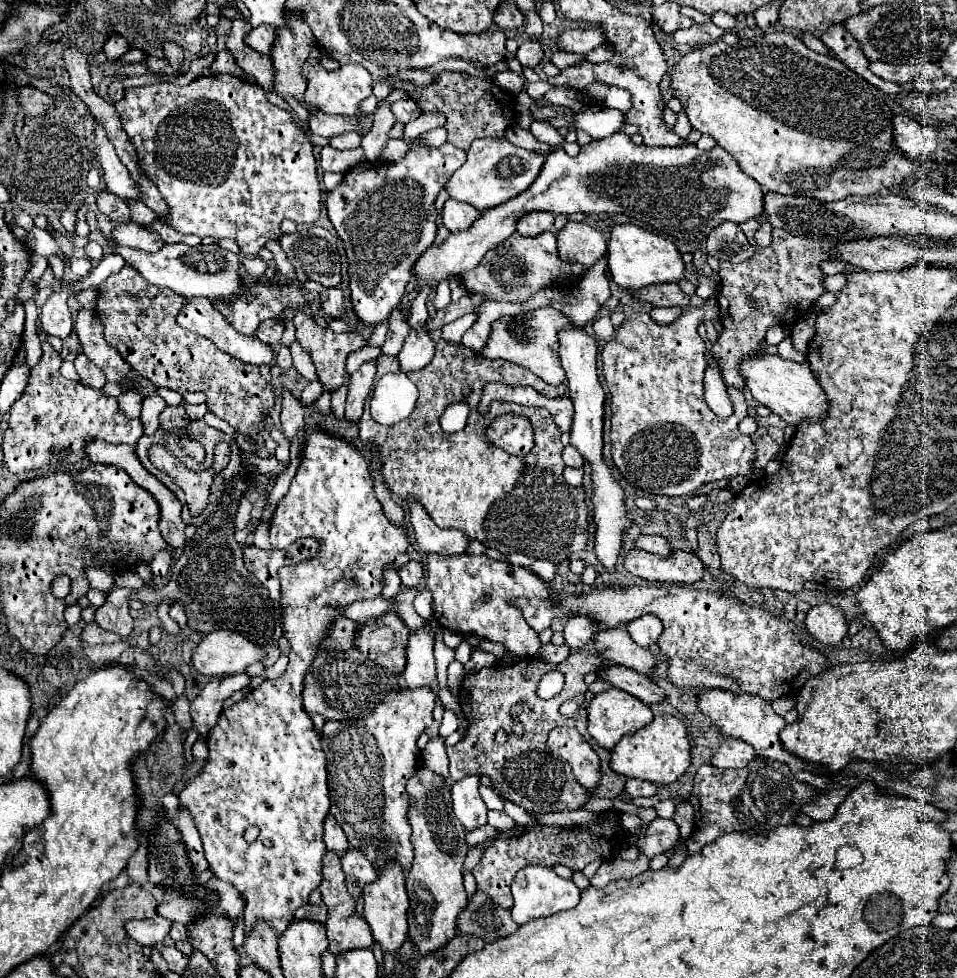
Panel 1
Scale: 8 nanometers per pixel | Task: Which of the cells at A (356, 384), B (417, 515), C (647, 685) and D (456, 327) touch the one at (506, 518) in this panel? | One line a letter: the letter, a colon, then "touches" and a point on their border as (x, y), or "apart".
A: touches (370, 391)
B: touches (433, 519)
C: apart
D: touches (450, 341)

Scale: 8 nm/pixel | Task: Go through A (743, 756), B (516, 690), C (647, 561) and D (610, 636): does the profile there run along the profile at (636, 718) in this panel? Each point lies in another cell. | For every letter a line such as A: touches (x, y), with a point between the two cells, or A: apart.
A: apart
B: touches (598, 743)
C: apart
D: apart

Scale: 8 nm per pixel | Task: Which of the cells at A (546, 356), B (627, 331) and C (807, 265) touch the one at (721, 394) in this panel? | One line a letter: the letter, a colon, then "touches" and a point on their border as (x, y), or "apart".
A: apart
B: touches (708, 405)
C: touches (722, 379)

